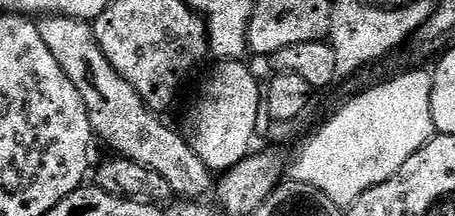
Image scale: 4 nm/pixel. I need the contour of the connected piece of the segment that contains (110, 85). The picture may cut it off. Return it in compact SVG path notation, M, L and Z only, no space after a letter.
M48 16L39 23L39 28L46 48L50 48L54 60L58 60L58 64L62 64L62 72L66 72L66 76L70 76L70 82L74 84L74 88L78 88L90 115L92 133L99 141L101 138L106 145L114 149L112 151L119 157L129 158L142 164L142 168L150 168L154 172L158 172L158 176L162 176L162 180L166 180L166 184L172 186L173 195L179 196L181 199L204 200L207 199L206 196L211 190L213 193L214 172L212 169L206 164L202 164L202 160L198 160L198 152L194 152L194 148L190 148L187 137L181 131L179 134L178 131L171 130L160 119L163 117L157 111L150 109L136 89L117 72L114 64L110 64L110 60L106 60L106 52L102 52L102 48L98 44L91 21L83 18Z

